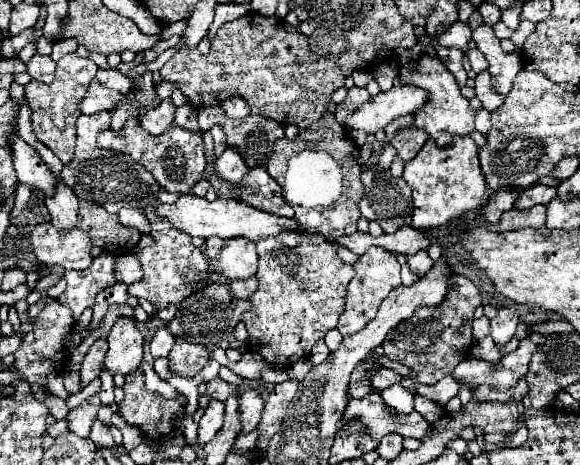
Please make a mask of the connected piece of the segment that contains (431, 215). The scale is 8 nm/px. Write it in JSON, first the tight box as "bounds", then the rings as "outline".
{"bounds":[402,136,488,230],"outline":[[[454,136],[448,148],[438,148],[436,142],[430,138],[424,148],[406,162],[402,176],[414,192],[412,226],[420,230],[442,226],[450,218],[482,206],[482,198],[488,190],[480,172],[478,146],[470,136]]]}

